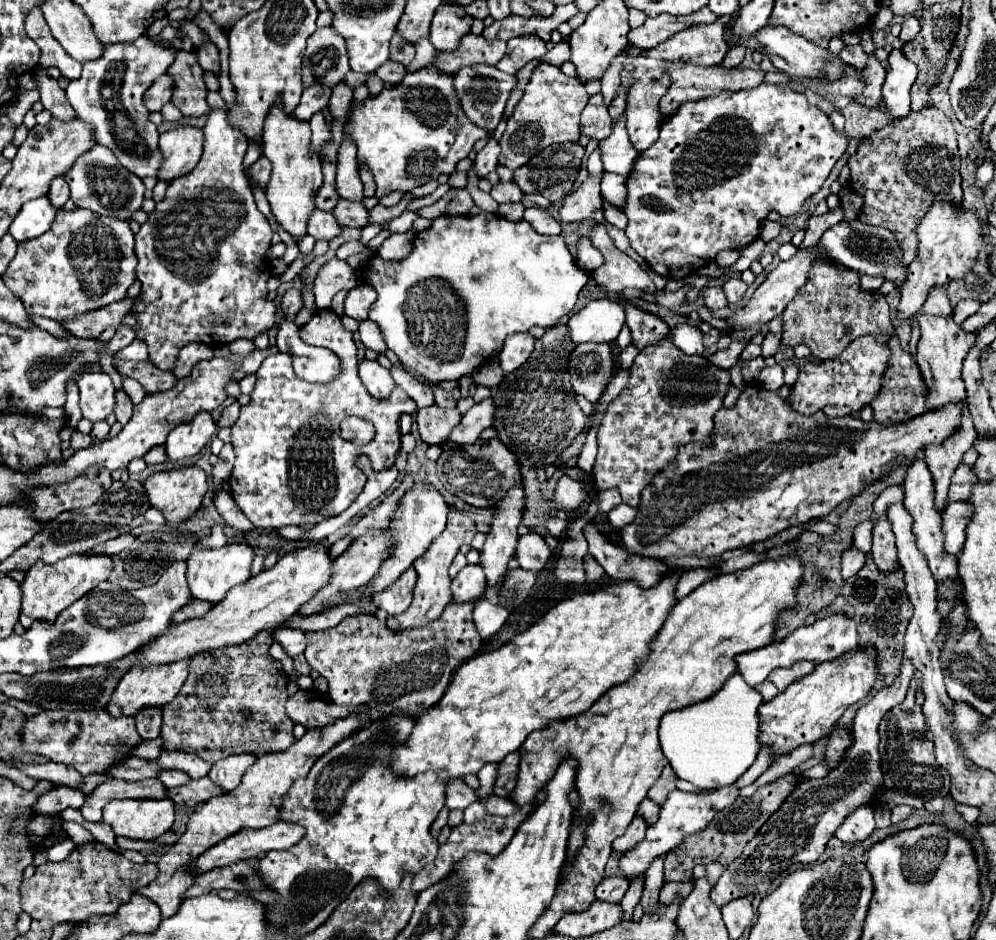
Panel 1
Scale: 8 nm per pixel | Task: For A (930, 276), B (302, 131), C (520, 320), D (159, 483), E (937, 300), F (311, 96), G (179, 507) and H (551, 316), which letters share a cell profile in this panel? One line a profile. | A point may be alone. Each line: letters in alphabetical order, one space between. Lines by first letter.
A
B
C H
D G
E
F

